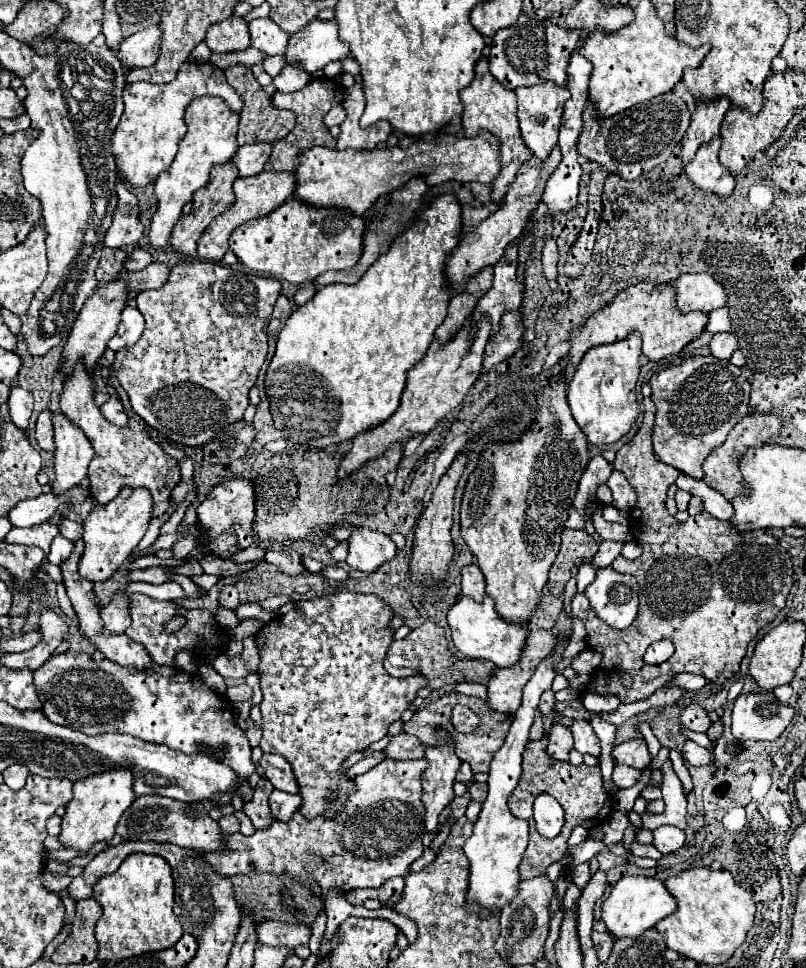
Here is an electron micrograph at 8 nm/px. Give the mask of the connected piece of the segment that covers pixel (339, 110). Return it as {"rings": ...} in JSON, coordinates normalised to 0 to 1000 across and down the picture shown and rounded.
{"rings":[[[417,110],[417,112],[412,112],[412,114],[402,120],[402,128],[404,128],[407,132],[412,132],[412,130],[422,130],[427,122],[429,122],[429,114],[427,114],[424,110]]]}

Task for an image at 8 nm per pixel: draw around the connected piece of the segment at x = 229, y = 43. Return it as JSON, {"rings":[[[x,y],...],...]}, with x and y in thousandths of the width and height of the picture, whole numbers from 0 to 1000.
{"rings":[[[285,17],[266,27],[261,27],[256,41],[263,54],[295,54],[310,48],[308,25],[298,17]]]}

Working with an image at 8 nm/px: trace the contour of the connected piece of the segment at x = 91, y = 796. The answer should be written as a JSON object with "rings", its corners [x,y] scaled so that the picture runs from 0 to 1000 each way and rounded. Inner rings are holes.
{"rings":[[[159,793],[134,795],[129,800],[117,800],[92,808],[92,824],[84,829],[82,841],[77,843],[77,857],[72,862],[74,872],[79,876],[92,876],[99,886],[109,884],[122,870],[136,870],[141,866],[144,851],[151,839],[166,829],[166,824],[164,800]]]}

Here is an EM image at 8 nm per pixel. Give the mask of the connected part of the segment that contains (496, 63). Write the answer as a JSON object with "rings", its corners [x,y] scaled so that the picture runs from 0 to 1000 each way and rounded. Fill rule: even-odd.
{"rings":[[[648,14],[643,23],[613,37],[613,45],[605,56],[610,79],[628,91],[638,93],[643,89],[663,89],[672,85],[687,85],[690,89],[702,89],[702,68],[710,52],[717,48],[717,31],[697,31],[682,21],[665,21]]]}

